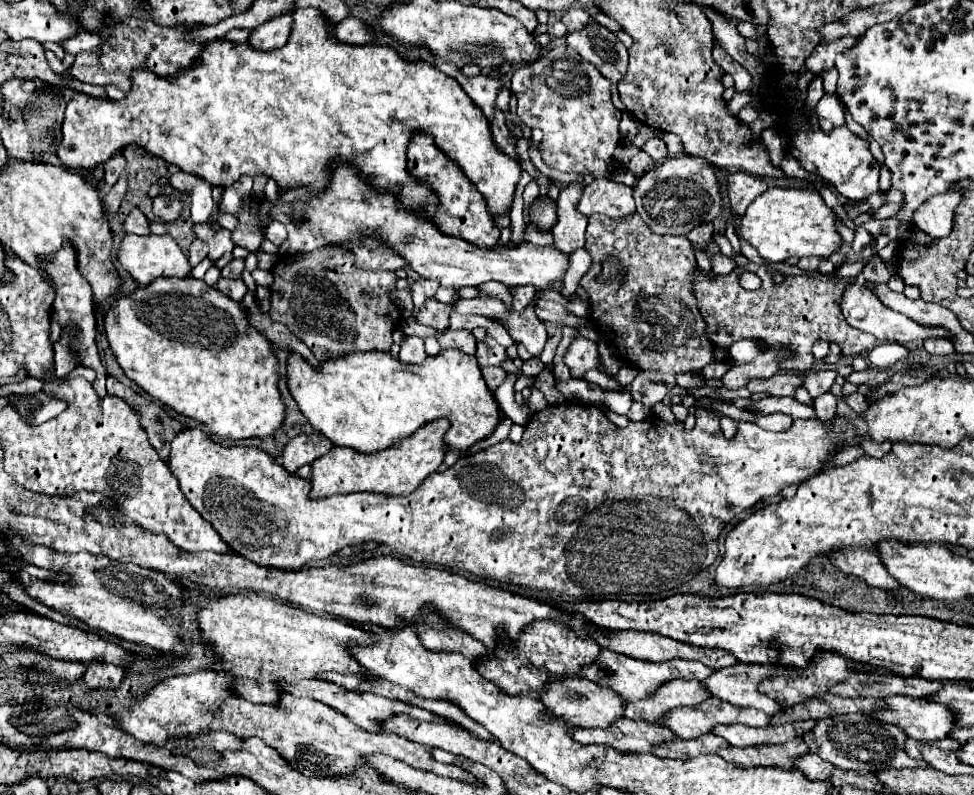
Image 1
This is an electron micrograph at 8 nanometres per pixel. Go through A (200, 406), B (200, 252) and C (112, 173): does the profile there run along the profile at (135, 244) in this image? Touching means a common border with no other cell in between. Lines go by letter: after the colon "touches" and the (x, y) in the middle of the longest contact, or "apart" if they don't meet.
A: touches (163, 277)
B: touches (188, 261)
C: apart

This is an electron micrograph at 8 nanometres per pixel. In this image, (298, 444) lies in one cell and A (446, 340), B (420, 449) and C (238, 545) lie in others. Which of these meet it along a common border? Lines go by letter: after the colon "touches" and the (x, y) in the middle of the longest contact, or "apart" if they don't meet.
A: apart
B: touches (322, 455)
C: touches (284, 467)

